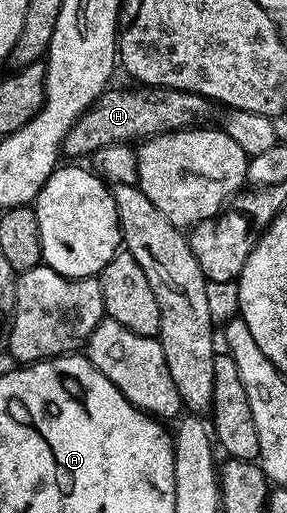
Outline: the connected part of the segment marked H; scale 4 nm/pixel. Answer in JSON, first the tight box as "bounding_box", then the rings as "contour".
{"bounding_box":[61,87,216,161],"contour":[[[167,87],[134,89],[138,91],[114,91],[107,89],[102,96],[78,118],[76,125],[68,129],[62,142],[61,154],[71,155],[78,161],[81,155],[93,156],[96,149],[117,143],[133,144],[134,139],[145,141],[153,135],[165,135],[167,131],[197,129],[211,122],[210,114],[216,110],[211,100],[191,91],[173,91]]]}

